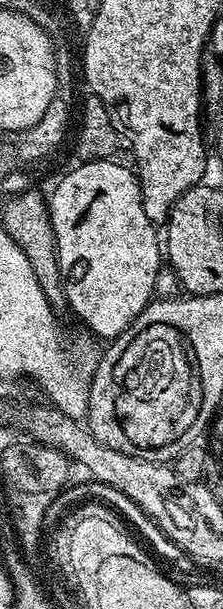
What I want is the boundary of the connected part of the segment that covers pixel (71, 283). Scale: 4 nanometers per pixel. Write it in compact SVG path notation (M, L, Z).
M95 159L92 163L79 162L73 169L70 169L61 176L56 193L51 194L50 220L52 229L56 237L58 246L58 264L62 270L62 285L66 293L66 301L69 310L75 311L82 318L82 323L94 335L99 335L105 341L112 341L120 333L124 333L132 325L132 321L138 318L138 315L155 298L156 288L158 286L158 272L164 267L164 251L160 246L160 235L156 232L155 224L148 221L148 213L144 213L142 204L142 185L138 182L137 174L125 167L125 162L111 161L109 159Z

